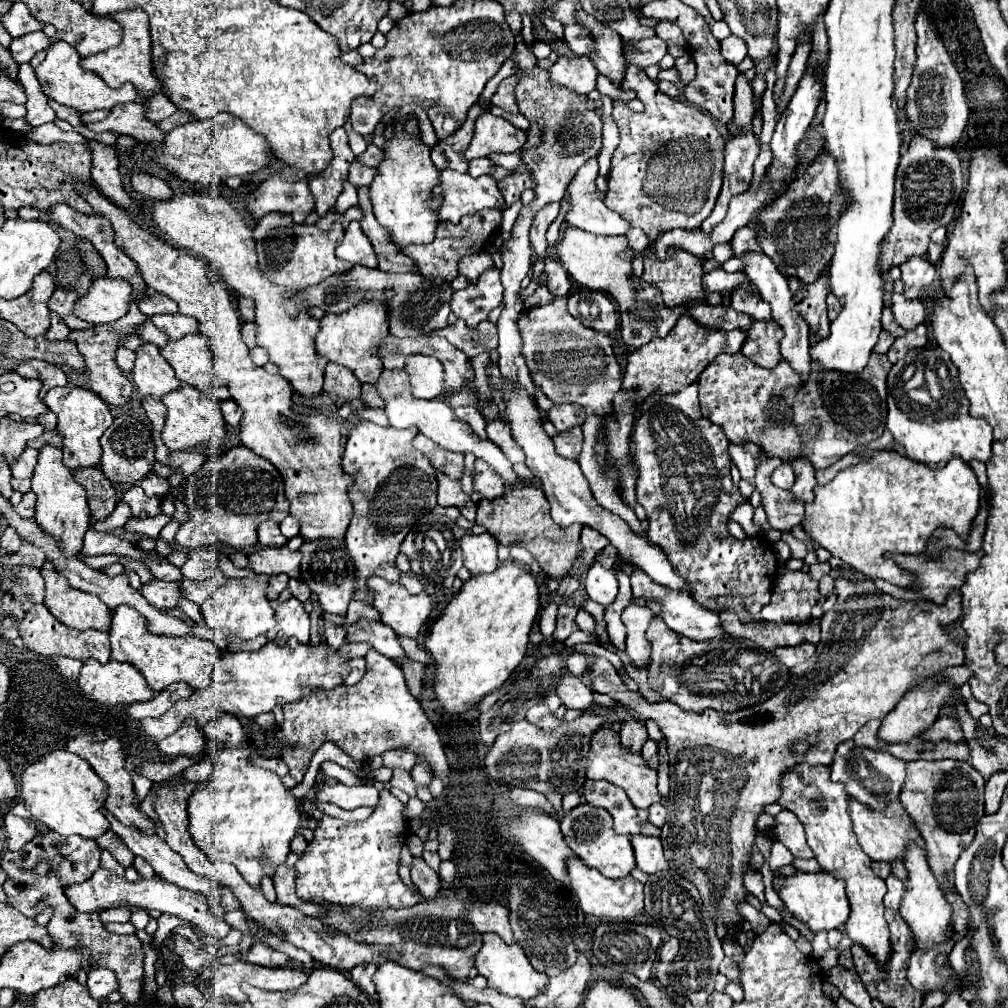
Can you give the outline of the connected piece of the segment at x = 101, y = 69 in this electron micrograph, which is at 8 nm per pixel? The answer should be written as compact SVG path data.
M131 10L131 12L115 12L111 14L121 26L123 26L123 40L109 50L103 50L99 54L87 56L81 60L81 66L99 74L111 88L121 88L125 82L135 84L137 92L149 100L149 96L157 94L163 88L163 80L153 72L153 56L151 56L151 32L149 32L149 20L143 10Z

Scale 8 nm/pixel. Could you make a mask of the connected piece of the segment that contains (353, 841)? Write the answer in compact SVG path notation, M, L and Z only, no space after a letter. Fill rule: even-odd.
M383 790L375 812L363 822L323 816L317 824L315 838L293 866L297 898L305 902L339 902L369 912L385 912L391 906L399 910L417 904L421 894L409 890L399 878L399 850L407 836L403 810L405 804L389 790Z

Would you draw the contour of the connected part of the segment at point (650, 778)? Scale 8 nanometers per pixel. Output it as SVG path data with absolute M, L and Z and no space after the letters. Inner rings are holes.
M603 726L591 738L591 750L587 754L587 778L591 780L607 780L615 786L621 786L635 808L649 808L653 802L659 802L657 792L657 772L647 768L639 754L631 754L621 748L619 734L615 734L609 726Z

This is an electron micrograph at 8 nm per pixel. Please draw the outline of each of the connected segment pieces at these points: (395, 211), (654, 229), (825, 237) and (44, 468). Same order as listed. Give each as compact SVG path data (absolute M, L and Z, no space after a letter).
M399 120L393 138L385 144L385 160L377 166L377 174L371 184L371 202L377 222L389 232L397 250L411 244L429 244L435 238L435 228L439 224L435 216L435 202L431 190L437 184L439 170L429 158L431 148L427 148L419 136L403 132L403 120Z
M627 66L621 90L633 90L637 98L645 104L645 112L633 112L623 100L613 102L613 120L619 128L621 142L617 144L611 158L605 206L621 212L621 216L629 218L633 226L641 228L649 238L657 238L657 234L663 230L701 226L701 222L711 214L721 190L725 138L721 136L709 114L659 92L657 82L653 82L639 66Z
M821 154L807 168L805 176L793 180L787 192L763 212L761 250L777 264L777 268L787 278L795 276L803 282L813 282L819 278L821 270L831 260L833 246L837 240L837 232L833 234L833 226L845 204L845 196L839 188L841 186L837 178L835 160L823 158Z
M47 444L39 450L39 460L37 460L37 466L31 478L31 490L37 494L37 506L35 506L33 518L45 532L55 536L65 556L75 556L83 546L83 536L89 530L91 514L87 506L87 492L73 478L73 472L63 464L61 448Z

